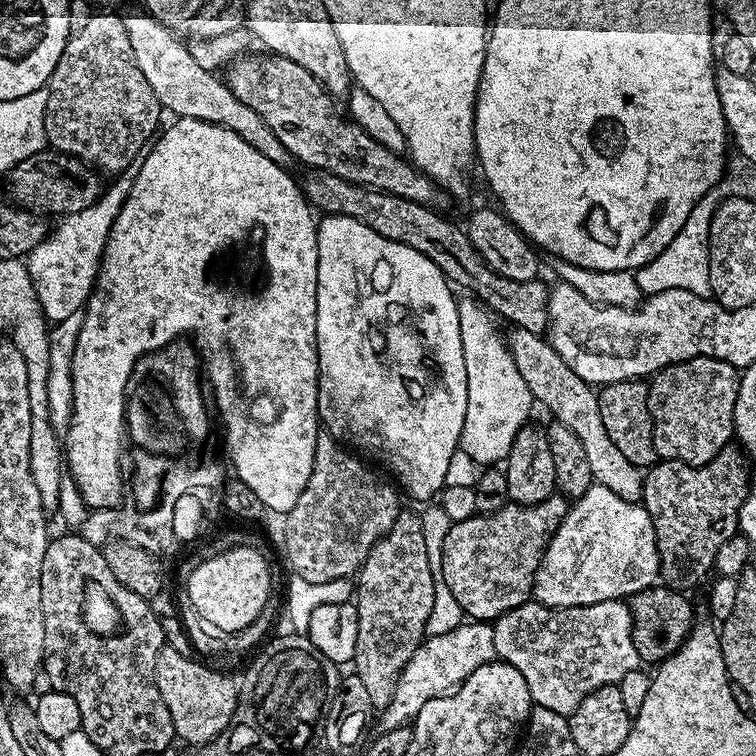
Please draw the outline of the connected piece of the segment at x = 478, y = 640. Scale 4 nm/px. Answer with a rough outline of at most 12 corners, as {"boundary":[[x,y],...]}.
{"boundary":[[462,622],[414,650],[379,713],[411,725],[497,659],[492,624]]}

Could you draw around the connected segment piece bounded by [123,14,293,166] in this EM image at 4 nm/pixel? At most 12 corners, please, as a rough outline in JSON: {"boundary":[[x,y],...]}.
{"boundary":[[149,14],[123,17],[165,113],[234,130],[293,163],[274,130]]}

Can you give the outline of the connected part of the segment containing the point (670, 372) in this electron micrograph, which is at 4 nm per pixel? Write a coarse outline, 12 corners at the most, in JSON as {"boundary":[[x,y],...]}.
{"boundary":[[709,356],[648,384],[654,450],[693,466],[733,439],[740,372]]}

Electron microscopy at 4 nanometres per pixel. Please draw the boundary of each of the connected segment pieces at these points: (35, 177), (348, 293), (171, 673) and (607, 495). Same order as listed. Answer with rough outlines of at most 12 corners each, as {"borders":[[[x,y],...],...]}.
{"borders":[[[45,150],[8,171],[7,199],[63,218],[99,200],[101,173]],[[316,225],[323,427],[444,491],[468,379],[453,285]],[[165,646],[154,682],[177,737],[226,730],[238,684]],[[593,483],[536,571],[546,608],[631,598],[659,574],[643,503]]]}

